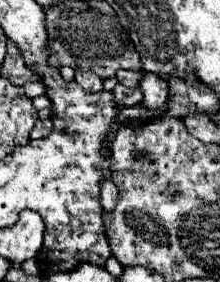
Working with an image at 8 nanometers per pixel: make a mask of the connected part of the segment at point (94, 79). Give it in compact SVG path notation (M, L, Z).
M75 71L75 81L85 91L101 91L103 89L103 79L91 71Z

